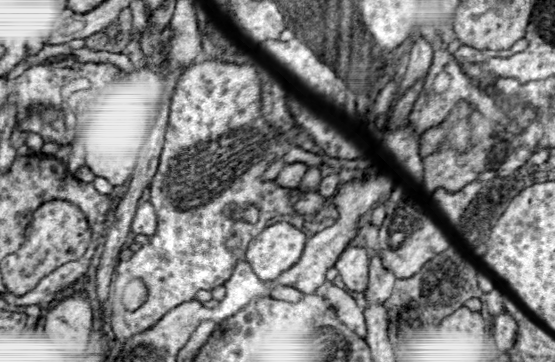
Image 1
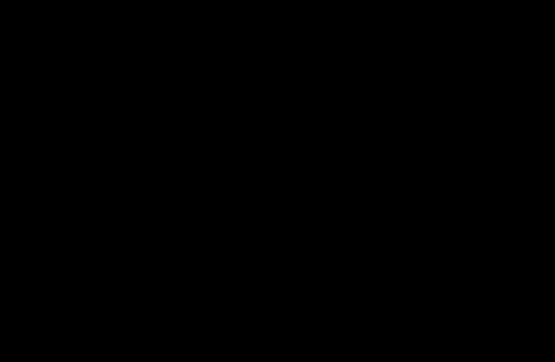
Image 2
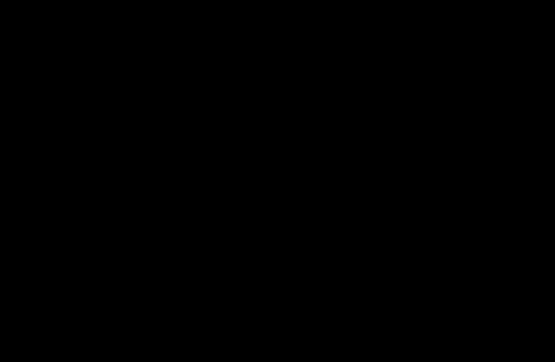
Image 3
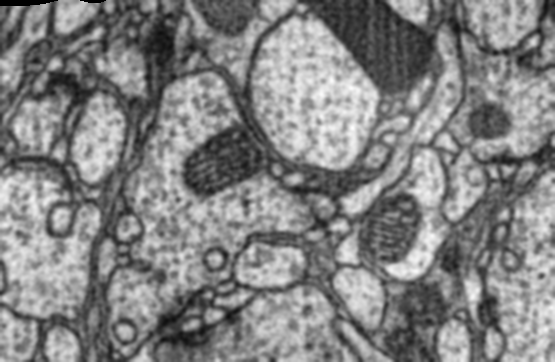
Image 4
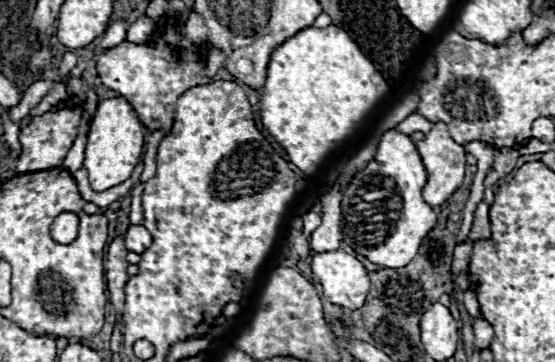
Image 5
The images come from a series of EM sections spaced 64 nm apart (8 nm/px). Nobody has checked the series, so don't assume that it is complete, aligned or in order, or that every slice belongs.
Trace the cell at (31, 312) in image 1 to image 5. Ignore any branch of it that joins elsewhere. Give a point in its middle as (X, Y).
(23, 360)

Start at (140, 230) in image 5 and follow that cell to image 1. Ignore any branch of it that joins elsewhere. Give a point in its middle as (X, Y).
(145, 224)

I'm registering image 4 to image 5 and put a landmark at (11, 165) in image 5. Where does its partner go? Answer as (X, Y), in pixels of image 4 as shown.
(0, 156)

